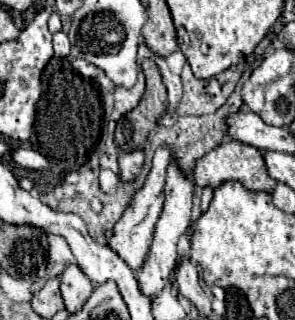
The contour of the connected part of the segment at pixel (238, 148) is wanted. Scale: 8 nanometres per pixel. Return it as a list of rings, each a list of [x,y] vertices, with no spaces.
[[[236,140],[216,146],[212,152],[208,152],[200,160],[196,160],[196,166],[194,166],[194,182],[200,188],[204,188],[204,186],[218,188],[220,184],[224,184],[228,180],[236,180],[252,192],[274,192],[274,188],[276,188],[276,180],[272,180],[266,172],[262,152],[254,146],[248,146],[248,144],[242,144]]]

